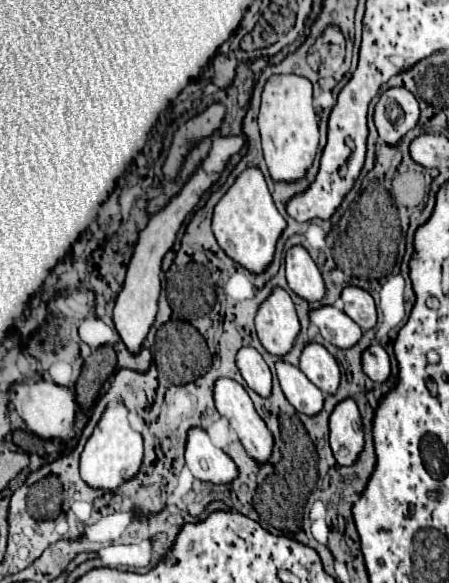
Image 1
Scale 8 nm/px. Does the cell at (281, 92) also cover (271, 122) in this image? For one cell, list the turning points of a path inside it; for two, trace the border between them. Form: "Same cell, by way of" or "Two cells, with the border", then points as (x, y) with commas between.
Same cell, by way of (278, 110)

